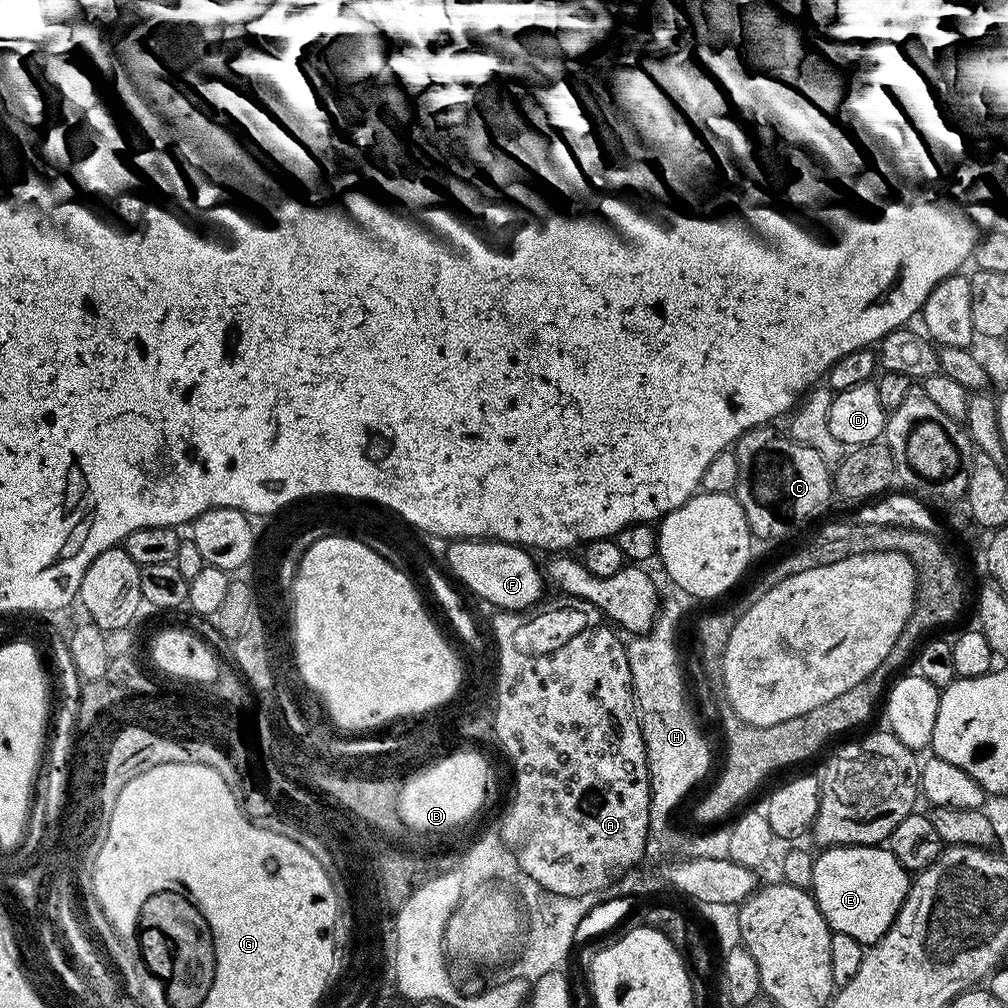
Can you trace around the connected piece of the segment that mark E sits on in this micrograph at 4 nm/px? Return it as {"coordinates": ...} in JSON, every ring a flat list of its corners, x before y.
{"coordinates":[[880,846,853,847,835,854,819,865,815,877,814,888,820,891,820,912,833,932,850,934,854,942,871,950,897,931,896,923,914,896,914,877,892,851]]}

